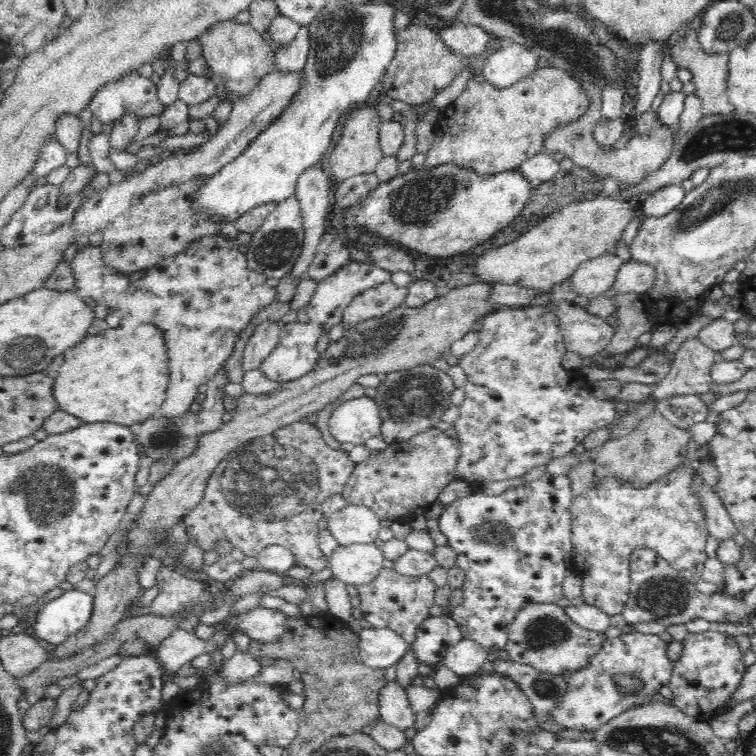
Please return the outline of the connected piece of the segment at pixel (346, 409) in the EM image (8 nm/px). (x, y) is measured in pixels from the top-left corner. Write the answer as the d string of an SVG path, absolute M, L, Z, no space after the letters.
M362 396L342 402L328 420L328 430L337 442L351 442L356 446L380 435L382 410L373 398Z

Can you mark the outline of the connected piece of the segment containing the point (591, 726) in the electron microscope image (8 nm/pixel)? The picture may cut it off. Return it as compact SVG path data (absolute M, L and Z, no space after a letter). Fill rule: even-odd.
M636 630L621 634L618 638L607 638L586 666L563 674L567 689L561 701L549 712L550 718L565 729L582 730L585 734L595 731L630 708L652 701L658 690L664 684L668 685L671 679L674 662L666 655L667 645L661 635L642 634ZM620 673L638 673L640 682L644 682L640 691L623 694L615 681L615 676Z

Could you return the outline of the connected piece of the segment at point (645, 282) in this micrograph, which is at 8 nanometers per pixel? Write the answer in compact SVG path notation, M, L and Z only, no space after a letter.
M630 260L621 266L612 288L617 294L642 295L656 280L657 272L652 266Z

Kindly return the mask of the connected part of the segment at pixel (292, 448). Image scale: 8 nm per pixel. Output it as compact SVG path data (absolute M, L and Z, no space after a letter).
M300 421L289 424L284 428L279 428L272 434L252 439L251 441L237 446L234 450L231 450L220 461L220 464L217 465L216 470L212 472L212 476L208 478L206 490L200 504L198 504L192 512L189 512L183 518L188 538L193 538L205 552L213 550L220 538L227 538L230 543L232 543L232 547L240 549L240 551L244 553L245 557L256 558L258 557L258 554L264 550L264 548L280 545L284 546L290 553L293 554L294 564L312 569L312 574L320 572L323 568L328 567L328 558L324 557L324 553L322 553L322 550L320 549L318 540L321 530L317 528L317 522L322 520L323 517L321 506L326 498L330 498L330 496L334 496L335 494L341 494L343 488L348 482L349 476L353 473L355 464L350 460L346 451L332 449L328 446L328 444L326 444L326 442L324 442L324 438L322 436L324 436L324 434L322 434L315 424L308 423L307 421Z

